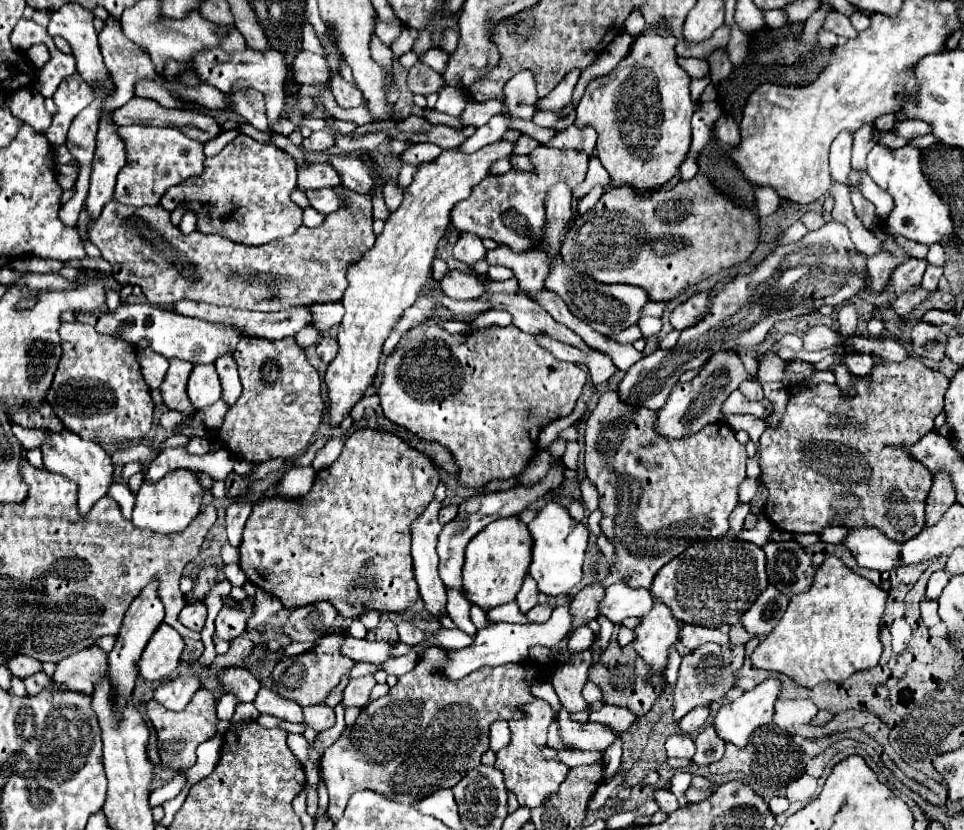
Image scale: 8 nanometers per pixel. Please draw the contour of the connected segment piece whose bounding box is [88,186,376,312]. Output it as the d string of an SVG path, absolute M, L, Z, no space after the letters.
M334 188L338 194L348 198L348 204L340 210L326 216L326 222L318 228L302 226L292 236L272 240L258 248L250 248L244 244L232 244L216 234L180 234L180 230L170 222L170 214L158 206L142 206L132 208L124 206L116 200L110 200L100 214L96 224L90 222L90 242L96 244L102 252L102 258L108 260L114 268L114 278L120 284L140 286L150 304L170 306L178 300L196 300L208 302L216 306L232 306L242 310L260 310L260 312L278 312L290 306L308 306L316 302L338 302L348 288L346 270L350 264L358 262L372 246L372 198L348 192L348 188Z

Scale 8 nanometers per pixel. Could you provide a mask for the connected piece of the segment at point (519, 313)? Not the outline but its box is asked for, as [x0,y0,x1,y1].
[480,292,594,352]

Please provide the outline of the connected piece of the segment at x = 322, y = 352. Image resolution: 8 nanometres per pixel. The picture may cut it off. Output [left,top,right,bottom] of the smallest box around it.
[316,338,338,364]

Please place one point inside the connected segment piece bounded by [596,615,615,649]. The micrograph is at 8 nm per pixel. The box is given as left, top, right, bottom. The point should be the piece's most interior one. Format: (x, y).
(606, 627)

